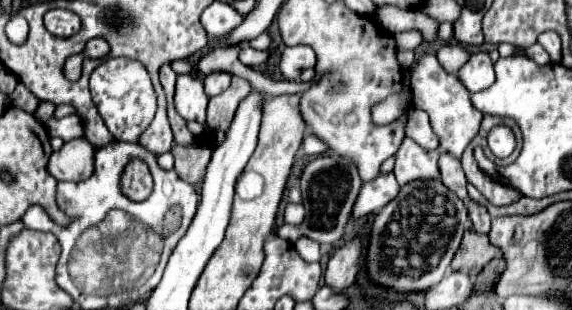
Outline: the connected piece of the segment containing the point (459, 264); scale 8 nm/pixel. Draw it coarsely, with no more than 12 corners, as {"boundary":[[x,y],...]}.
{"boundary":[[463,235],[451,269],[475,277],[495,255],[487,235]]}

